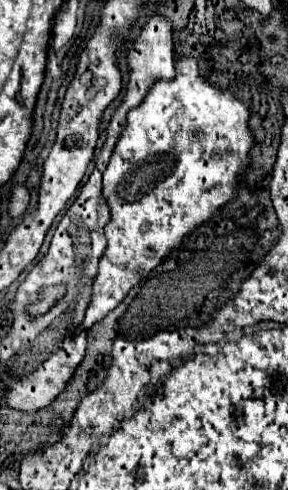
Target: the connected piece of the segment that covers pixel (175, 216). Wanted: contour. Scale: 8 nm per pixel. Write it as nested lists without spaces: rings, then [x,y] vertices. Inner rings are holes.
[[[180,57],[174,65],[176,77],[172,81],[158,81],[144,103],[128,113],[126,129],[104,173],[104,195],[112,211],[110,225],[106,225],[108,249],[100,261],[100,273],[94,281],[92,301],[86,309],[82,329],[90,329],[96,321],[106,317],[106,313],[126,297],[130,287],[144,279],[192,229],[226,205],[234,197],[238,175],[250,163],[248,151],[252,147],[252,133],[248,129],[248,107],[232,97],[232,93],[208,85],[200,77],[194,59]]]

